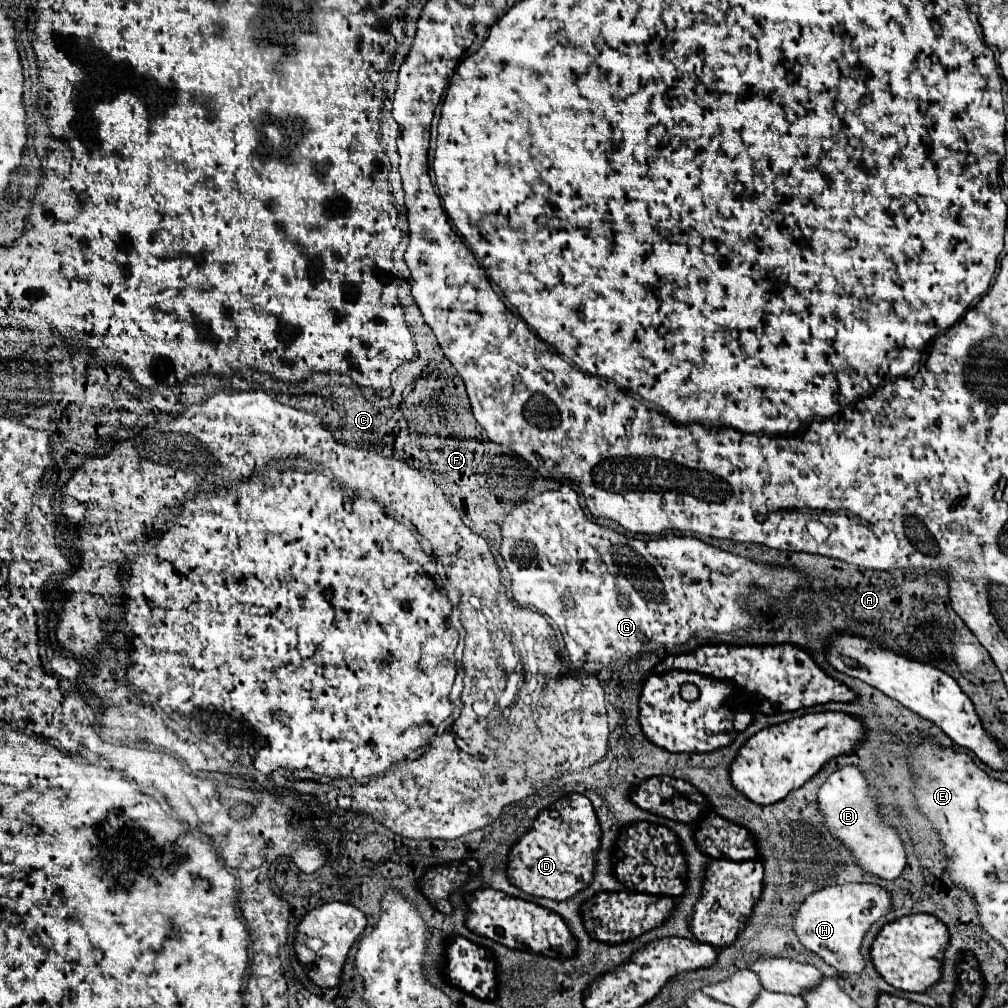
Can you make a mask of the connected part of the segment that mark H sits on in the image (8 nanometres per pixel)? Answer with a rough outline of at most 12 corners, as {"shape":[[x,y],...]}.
{"shape":[[867,883],[827,885],[795,911],[799,943],[861,973],[861,941],[891,909]]}

